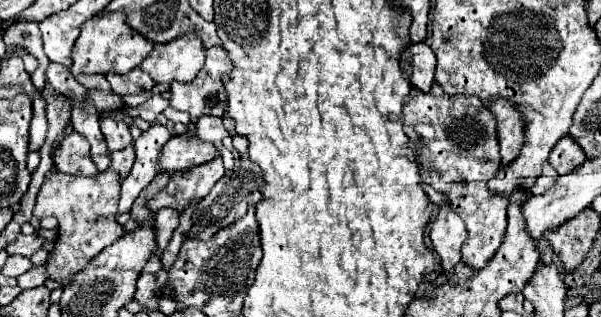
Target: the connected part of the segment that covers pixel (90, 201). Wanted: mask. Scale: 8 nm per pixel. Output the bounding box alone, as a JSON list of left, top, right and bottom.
[33,168,125,286]

